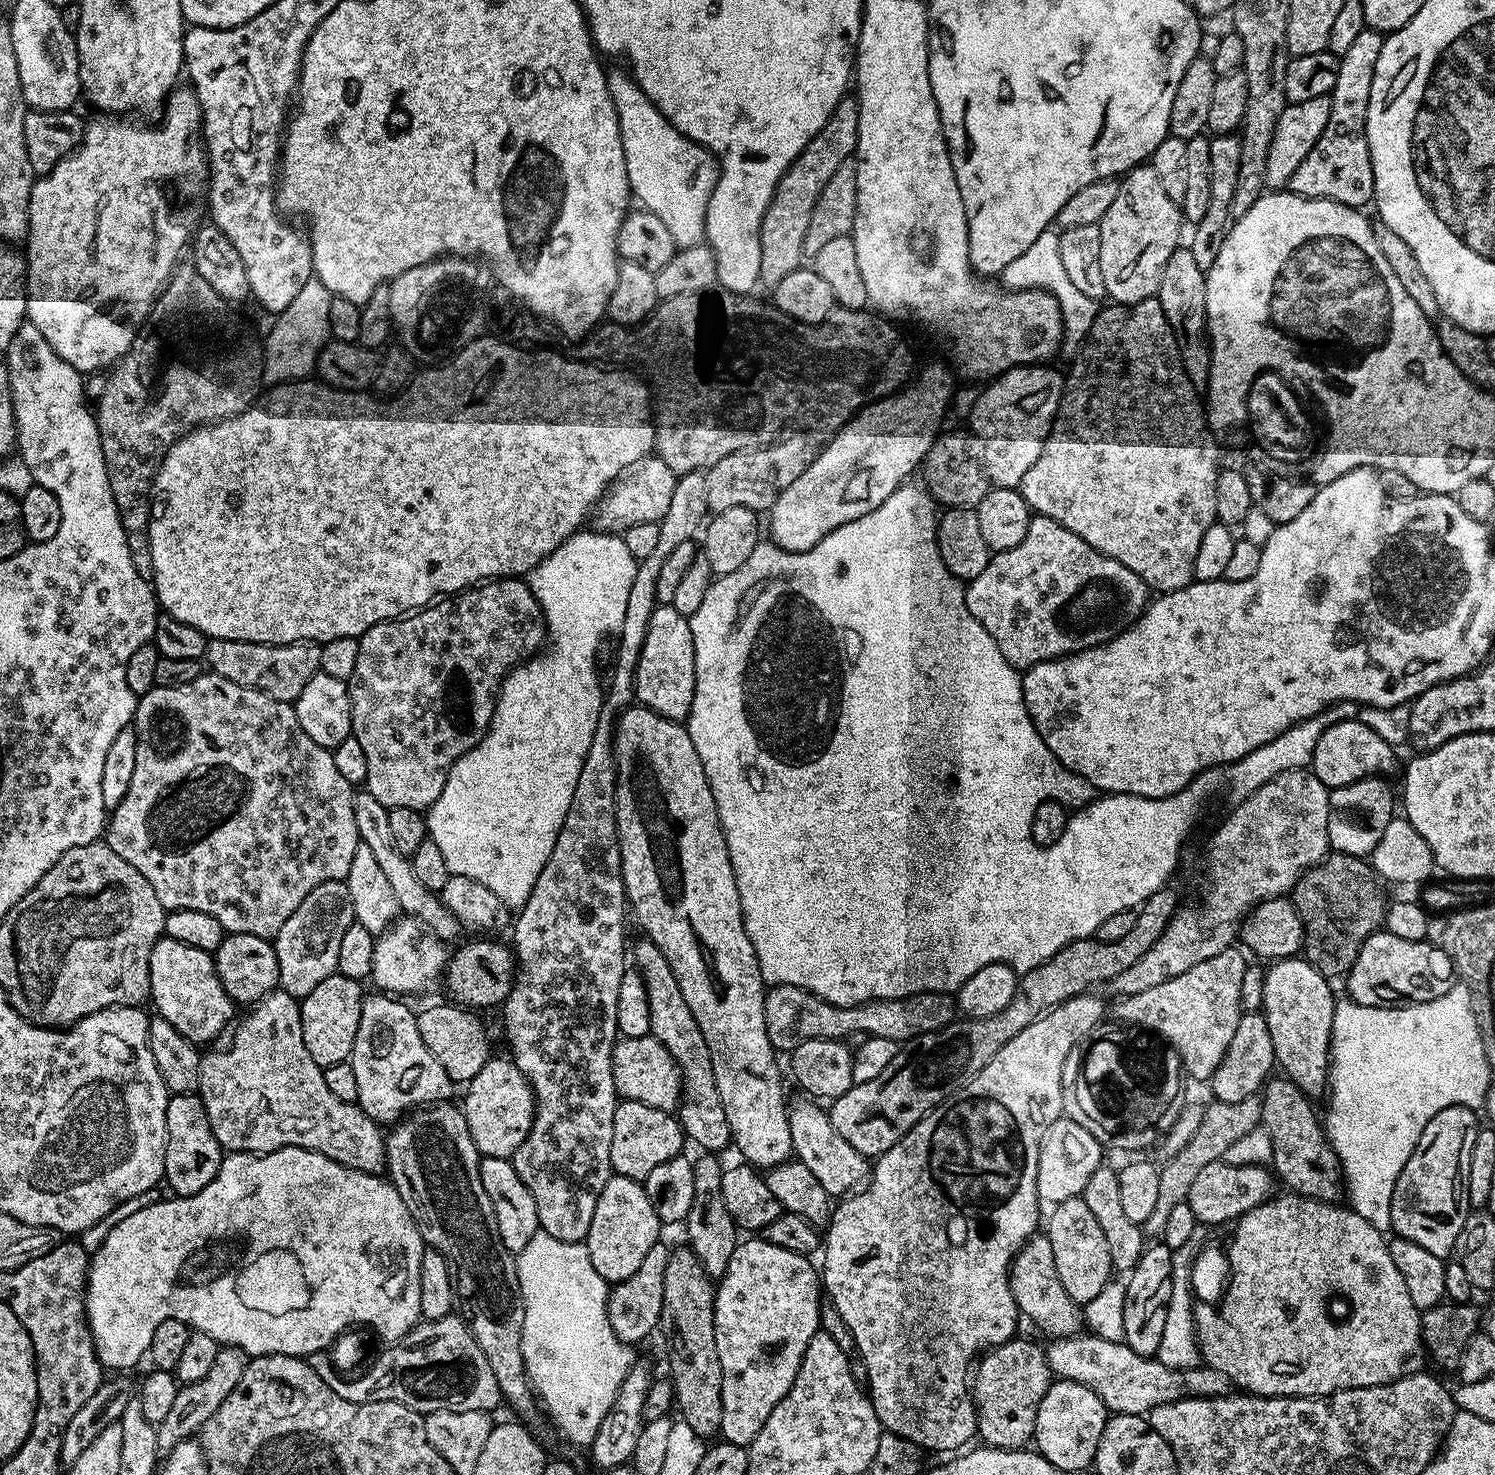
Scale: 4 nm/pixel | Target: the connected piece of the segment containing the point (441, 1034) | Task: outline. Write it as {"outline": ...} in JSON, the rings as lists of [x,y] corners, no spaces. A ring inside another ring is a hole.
{"outline":[[[448,1003],[436,1004],[416,1015],[419,1037],[426,1043],[426,1048],[434,1054],[439,1064],[454,1084],[467,1084],[478,1071],[482,1070],[492,1052],[486,1038],[486,1030],[475,1013],[463,1007]]]}

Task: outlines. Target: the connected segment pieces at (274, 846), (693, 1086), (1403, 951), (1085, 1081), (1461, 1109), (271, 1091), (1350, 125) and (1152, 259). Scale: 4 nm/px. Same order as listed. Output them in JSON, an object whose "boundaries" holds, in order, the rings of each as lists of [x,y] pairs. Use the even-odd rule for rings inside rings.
{"boundaries":[[[[208,670],[198,678],[194,678],[194,682],[186,682],[182,686],[166,686],[165,688],[157,686],[151,688],[146,695],[139,697],[134,727],[136,729],[136,745],[138,746],[138,754],[134,758],[134,778],[130,778],[130,790],[126,790],[126,798],[122,798],[122,802],[118,802],[118,806],[111,809],[110,815],[107,817],[106,843],[110,846],[110,850],[114,850],[114,854],[118,854],[118,858],[126,858],[126,862],[130,862],[130,866],[134,866],[134,870],[138,870],[138,874],[142,874],[142,878],[146,878],[146,882],[150,882],[150,886],[154,886],[154,894],[158,894],[158,902],[162,902],[162,906],[168,912],[202,910],[202,914],[216,916],[218,922],[222,922],[225,933],[241,932],[242,934],[254,934],[263,940],[272,940],[278,934],[278,930],[282,930],[286,918],[290,918],[290,914],[294,914],[294,910],[298,910],[298,906],[302,906],[302,898],[306,898],[306,894],[310,894],[310,890],[314,890],[314,886],[322,886],[322,882],[330,882],[331,880],[347,881],[350,874],[350,862],[354,862],[354,850],[358,850],[358,846],[361,844],[358,825],[354,822],[354,802],[352,801],[354,788],[353,785],[346,782],[346,778],[342,778],[342,774],[338,774],[331,751],[318,746],[318,742],[314,742],[314,738],[310,738],[310,734],[306,734],[306,730],[302,730],[296,709],[289,701],[267,696],[265,692],[259,692],[253,688],[238,686],[234,682],[230,682],[230,678],[222,678],[218,673]]],[[[640,938],[636,945],[631,945],[630,956],[636,959],[635,967],[646,986],[646,1002],[650,1002],[650,1035],[674,1058],[680,1067],[682,1095],[678,1105],[678,1119],[684,1135],[692,1140],[708,1154],[723,1153],[724,1147],[732,1144],[730,1122],[726,1122],[726,1110],[722,1110],[722,1098],[718,1098],[718,1086],[714,1082],[714,1070],[710,1062],[710,1050],[706,1046],[706,1038],[702,1038],[702,1030],[698,1030],[698,1022],[694,1022],[694,1014],[690,1014],[690,1006],[686,1006],[686,998],[682,998],[682,986],[678,986],[678,978],[674,978],[674,970],[670,970],[670,962],[647,938]]],[[[1378,931],[1358,950],[1358,958],[1346,977],[1347,995],[1355,1004],[1383,1008],[1400,1006],[1405,1002],[1421,1004],[1430,1002],[1452,989],[1454,973],[1450,958],[1427,940],[1406,942],[1386,931]]],[[[1119,1022],[1101,1023],[1087,1041],[1084,1061],[1076,1072],[1076,1077],[1064,1081],[1064,1111],[1069,1120],[1078,1122],[1105,1149],[1117,1148],[1120,1152],[1140,1154],[1156,1140],[1156,1127],[1160,1119],[1172,1108],[1176,1095],[1180,1092],[1182,1065],[1180,1056],[1161,1036],[1135,1026],[1125,1026]]],[[[1446,1106],[1446,1110],[1438,1110],[1430,1122],[1426,1122],[1426,1130],[1422,1130],[1422,1138],[1418,1138],[1418,1146],[1414,1146],[1414,1154],[1402,1166],[1402,1174],[1394,1186],[1392,1199],[1391,1231],[1401,1240],[1418,1242],[1430,1254],[1441,1258],[1453,1255],[1458,1238],[1458,1230],[1462,1230],[1462,1222],[1466,1222],[1470,1211],[1468,1187],[1470,1186],[1470,1157],[1474,1150],[1474,1138],[1478,1131],[1477,1113],[1471,1108],[1462,1106]]],[[[277,990],[270,993],[266,998],[262,998],[257,1004],[251,1005],[251,1007],[247,1009],[247,1012],[248,1017],[246,1017],[240,1025],[237,1023],[235,1027],[231,1029],[231,1032],[233,1031],[232,1041],[230,1041],[221,1052],[205,1051],[200,1057],[200,1086],[198,1095],[206,1106],[206,1118],[210,1118],[210,1130],[214,1130],[214,1138],[218,1138],[221,1149],[227,1150],[229,1153],[255,1152],[257,1154],[263,1154],[265,1152],[273,1152],[279,1148],[305,1148],[311,1152],[322,1154],[326,1158],[330,1158],[334,1162],[338,1162],[347,1168],[377,1174],[383,1173],[386,1168],[384,1158],[385,1133],[382,1131],[381,1125],[371,1120],[370,1117],[360,1109],[359,1104],[347,1104],[346,1102],[342,1102],[342,1098],[334,1098],[334,1093],[326,1087],[324,1069],[316,1065],[314,1058],[310,1058],[310,1050],[306,1050],[306,1042],[302,1038],[300,1000],[290,994],[286,994],[282,990]]],[[[1365,27],[1350,50],[1340,56],[1338,82],[1334,82],[1332,109],[1326,130],[1322,130],[1310,154],[1306,154],[1298,170],[1294,170],[1287,191],[1311,200],[1333,200],[1351,208],[1363,209],[1364,204],[1373,203],[1376,191],[1368,145],[1368,107],[1370,86],[1374,82],[1374,66],[1378,66],[1378,54],[1382,54],[1384,37],[1385,33]]],[[[1150,166],[1131,168],[1120,180],[1118,195],[1099,223],[1102,250],[1098,258],[1102,262],[1102,282],[1106,282],[1109,301],[1137,304],[1155,297],[1170,254],[1181,247],[1180,224],[1180,205],[1166,195],[1158,174]]]]}

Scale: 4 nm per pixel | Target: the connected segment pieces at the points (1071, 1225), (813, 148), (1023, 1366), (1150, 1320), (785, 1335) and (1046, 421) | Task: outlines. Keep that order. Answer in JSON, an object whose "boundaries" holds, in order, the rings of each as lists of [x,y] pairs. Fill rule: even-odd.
{"boundaries":[[[[1080,1196],[1055,1205],[1046,1216],[1046,1235],[1050,1246],[1054,1246],[1054,1267],[1058,1270],[1058,1282],[1066,1294],[1081,1306],[1088,1304],[1113,1279],[1114,1269],[1110,1262],[1110,1250],[1106,1250],[1106,1237],[1098,1227],[1098,1221],[1090,1206]]],[[[845,98],[838,102],[834,114],[822,126],[814,138],[794,158],[794,162],[782,174],[778,186],[774,190],[774,198],[770,198],[770,206],[762,218],[760,227],[760,245],[762,246],[762,266],[760,267],[760,284],[771,290],[786,278],[786,274],[794,274],[806,260],[804,243],[806,230],[810,227],[810,214],[814,210],[814,202],[818,202],[818,194],[826,190],[826,182],[834,178],[838,166],[842,162],[853,159],[858,142],[858,110],[855,99]]],[[[1020,1339],[987,1349],[974,1368],[976,1430],[979,1439],[984,1439],[981,1441],[990,1448],[1020,1450],[1035,1437],[1038,1406],[1042,1406],[1046,1390],[1054,1382],[1047,1351],[1032,1340]]],[[[1152,1242],[1145,1247],[1138,1266],[1127,1273],[1126,1310],[1122,1310],[1122,1319],[1126,1334],[1124,1343],[1134,1350],[1134,1354],[1155,1357],[1158,1346],[1162,1346],[1162,1330],[1166,1330],[1166,1314],[1170,1306],[1172,1293],[1172,1253],[1163,1242]]],[[[763,1238],[748,1240],[745,1244],[743,1241],[737,1243],[734,1254],[730,1254],[730,1266],[726,1266],[726,1274],[719,1277],[718,1283],[715,1285],[714,1326],[717,1332],[718,1357],[722,1364],[722,1420],[719,1435],[729,1444],[747,1446],[756,1437],[758,1430],[762,1430],[762,1426],[766,1426],[766,1418],[770,1418],[774,1406],[778,1406],[778,1402],[782,1402],[782,1398],[790,1390],[790,1386],[800,1369],[802,1358],[806,1354],[806,1346],[810,1346],[810,1338],[814,1338],[814,1334],[821,1331],[822,1276],[817,1265],[815,1268],[811,1264],[812,1262],[807,1256],[799,1256],[790,1250],[782,1250],[782,1246],[774,1246],[770,1241]]],[[[1052,366],[1009,367],[1007,372],[999,373],[991,381],[993,384],[985,392],[977,395],[977,404],[970,415],[970,428],[984,445],[984,468],[988,471],[989,481],[997,488],[1019,489],[1022,478],[1026,478],[1026,470],[1038,462],[1038,454],[1042,454],[1042,446],[1049,438],[1060,400],[1064,397],[1065,377],[1048,367]]]]}

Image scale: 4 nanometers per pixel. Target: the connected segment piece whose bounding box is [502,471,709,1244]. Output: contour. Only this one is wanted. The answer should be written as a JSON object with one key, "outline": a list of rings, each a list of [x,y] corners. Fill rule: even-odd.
{"outline":[[[703,471],[691,472],[685,476],[676,477],[674,495],[670,498],[670,506],[668,509],[666,509],[666,514],[661,518],[659,523],[660,529],[658,530],[658,543],[656,544],[653,552],[649,554],[645,560],[641,560],[635,565],[636,573],[633,574],[632,581],[630,581],[628,584],[628,593],[626,593],[624,596],[624,617],[622,617],[621,620],[619,617],[618,620],[618,632],[620,628],[620,645],[618,645],[616,648],[616,669],[614,669],[612,672],[612,685],[607,685],[606,691],[604,693],[604,705],[598,714],[598,726],[594,730],[594,738],[590,738],[590,750],[586,750],[586,758],[582,762],[582,770],[578,774],[578,782],[576,785],[574,785],[574,798],[570,801],[570,810],[566,810],[566,822],[562,822],[562,830],[558,830],[558,842],[554,842],[554,850],[550,850],[550,858],[546,858],[546,866],[542,866],[542,874],[538,874],[538,882],[534,882],[534,890],[530,890],[530,898],[526,898],[526,902],[520,905],[518,909],[518,915],[520,915],[520,917],[518,917],[517,920],[515,917],[514,927],[511,929],[511,932],[513,932],[512,940],[510,939],[510,944],[514,949],[514,955],[518,967],[512,982],[512,989],[510,990],[510,994],[508,997],[506,997],[506,999],[504,999],[502,1005],[502,1011],[504,1011],[504,1032],[506,1035],[508,1035],[509,1046],[512,1047],[510,1058],[514,1063],[516,1063],[518,1070],[522,1070],[522,1074],[528,1079],[528,1085],[532,1087],[532,1097],[534,1097],[536,1100],[536,1113],[532,1119],[530,1134],[526,1138],[526,1142],[522,1142],[522,1146],[518,1146],[518,1150],[515,1152],[515,1154],[513,1154],[513,1156],[511,1156],[510,1159],[512,1161],[512,1165],[514,1166],[514,1170],[518,1170],[518,1178],[522,1178],[522,1182],[526,1182],[526,1190],[530,1190],[530,1194],[534,1198],[534,1206],[538,1206],[538,1222],[540,1223],[540,1231],[545,1232],[546,1234],[550,1234],[554,1238],[562,1238],[562,1242],[574,1242],[575,1244],[578,1244],[586,1240],[587,1231],[590,1230],[591,1219],[594,1217],[594,1208],[598,1203],[599,1194],[602,1193],[603,1187],[606,1186],[606,1182],[610,1175],[609,1169],[611,1169],[612,1166],[612,1163],[610,1162],[610,1142],[614,1138],[614,1110],[616,1109],[616,1105],[618,1103],[618,1097],[616,1095],[616,1087],[614,1086],[614,1070],[612,1069],[612,1053],[610,1049],[614,1047],[618,1039],[618,1033],[616,1031],[616,1023],[618,1022],[618,986],[622,986],[622,978],[624,977],[626,971],[626,965],[624,965],[624,956],[626,960],[626,944],[624,948],[624,912],[626,916],[626,897],[624,895],[624,879],[620,873],[620,839],[616,833],[616,759],[614,759],[612,733],[616,727],[616,719],[620,717],[621,712],[623,712],[626,708],[633,707],[634,701],[636,700],[636,663],[638,662],[638,658],[642,652],[642,642],[646,640],[646,630],[650,626],[650,614],[654,614],[654,610],[656,607],[658,607],[656,603],[658,574],[661,573],[662,566],[666,563],[667,556],[669,556],[669,554],[672,553],[673,550],[675,550],[675,548],[681,544],[681,542],[697,539],[698,533],[701,531],[702,525],[705,523],[706,517],[709,515],[708,503],[706,502],[707,482],[707,475],[705,475]]]}

